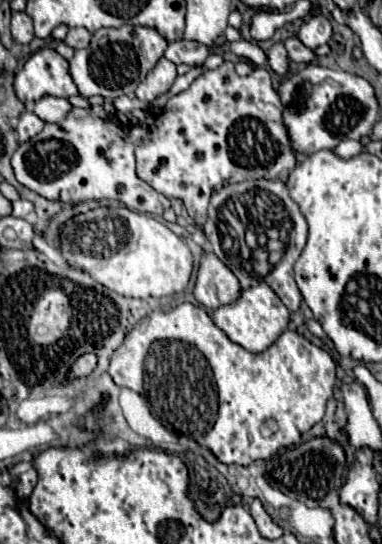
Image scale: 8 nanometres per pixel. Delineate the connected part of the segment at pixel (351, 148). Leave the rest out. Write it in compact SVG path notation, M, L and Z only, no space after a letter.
M345 139L345 141L341 141L341 143L333 149L333 153L337 153L337 155L339 155L339 157L343 157L343 159L351 159L351 157L355 157L355 155L363 153L363 145L361 145L359 141Z

